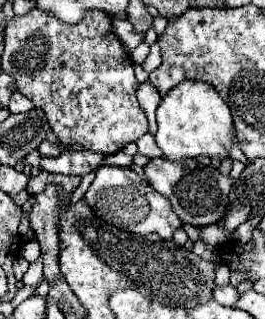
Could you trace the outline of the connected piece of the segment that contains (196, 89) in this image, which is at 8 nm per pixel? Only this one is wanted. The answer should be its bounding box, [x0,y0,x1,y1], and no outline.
[157,80,233,160]

